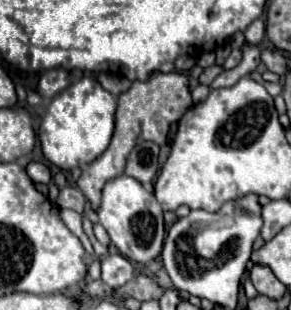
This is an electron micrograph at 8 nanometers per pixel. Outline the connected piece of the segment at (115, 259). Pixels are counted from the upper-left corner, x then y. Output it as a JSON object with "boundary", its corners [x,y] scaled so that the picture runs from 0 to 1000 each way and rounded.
{"boundary":[[[381,816],[361,829],[354,855],[347,855],[347,900],[388,926],[409,932],[423,926],[436,906],[457,900],[457,855],[436,829],[423,829],[416,816]]]}

